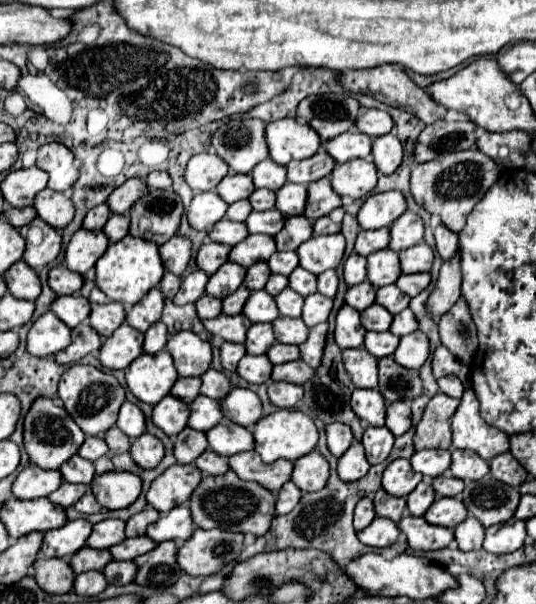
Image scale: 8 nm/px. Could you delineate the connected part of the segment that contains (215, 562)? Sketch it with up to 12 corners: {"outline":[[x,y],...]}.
{"outline":[[195,529],[177,563],[207,577],[235,561],[243,535]]}

